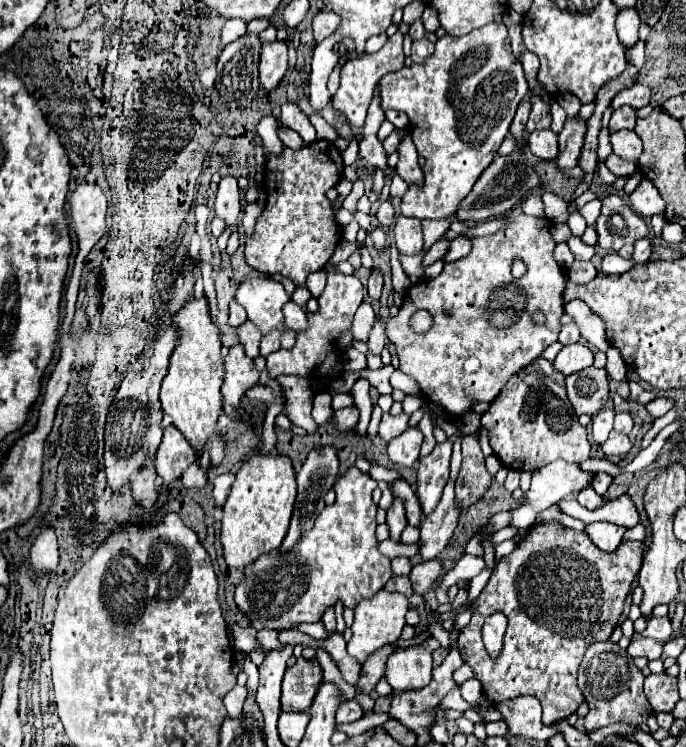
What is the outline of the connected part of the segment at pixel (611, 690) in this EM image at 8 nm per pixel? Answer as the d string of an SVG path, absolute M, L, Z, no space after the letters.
M611 641L593 643L587 649L579 667L579 689L589 703L589 713L585 715L585 731L595 731L619 721L641 725L653 713L649 701L643 695L643 673L635 667L633 657L629 657L625 649Z

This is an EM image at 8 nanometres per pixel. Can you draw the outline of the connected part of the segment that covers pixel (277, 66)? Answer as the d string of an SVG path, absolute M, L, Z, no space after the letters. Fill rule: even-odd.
M283 41L263 43L259 59L261 87L273 91L285 73L287 73L287 45Z

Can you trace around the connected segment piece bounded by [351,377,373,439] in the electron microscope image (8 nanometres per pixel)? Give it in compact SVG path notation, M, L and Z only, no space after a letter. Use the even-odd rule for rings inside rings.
M365 377L357 379L353 389L351 389L351 395L355 399L355 405L359 407L361 411L361 419L359 419L359 425L357 425L357 435L361 439L367 437L367 425L369 425L369 419L371 419L371 411L373 411L373 403L369 399L369 381Z

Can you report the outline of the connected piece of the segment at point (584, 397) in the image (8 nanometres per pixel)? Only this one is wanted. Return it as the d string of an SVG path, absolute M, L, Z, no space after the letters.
M591 365L583 371L577 371L575 375L565 377L565 383L569 401L577 415L595 415L605 407L609 397L605 369L597 369Z

